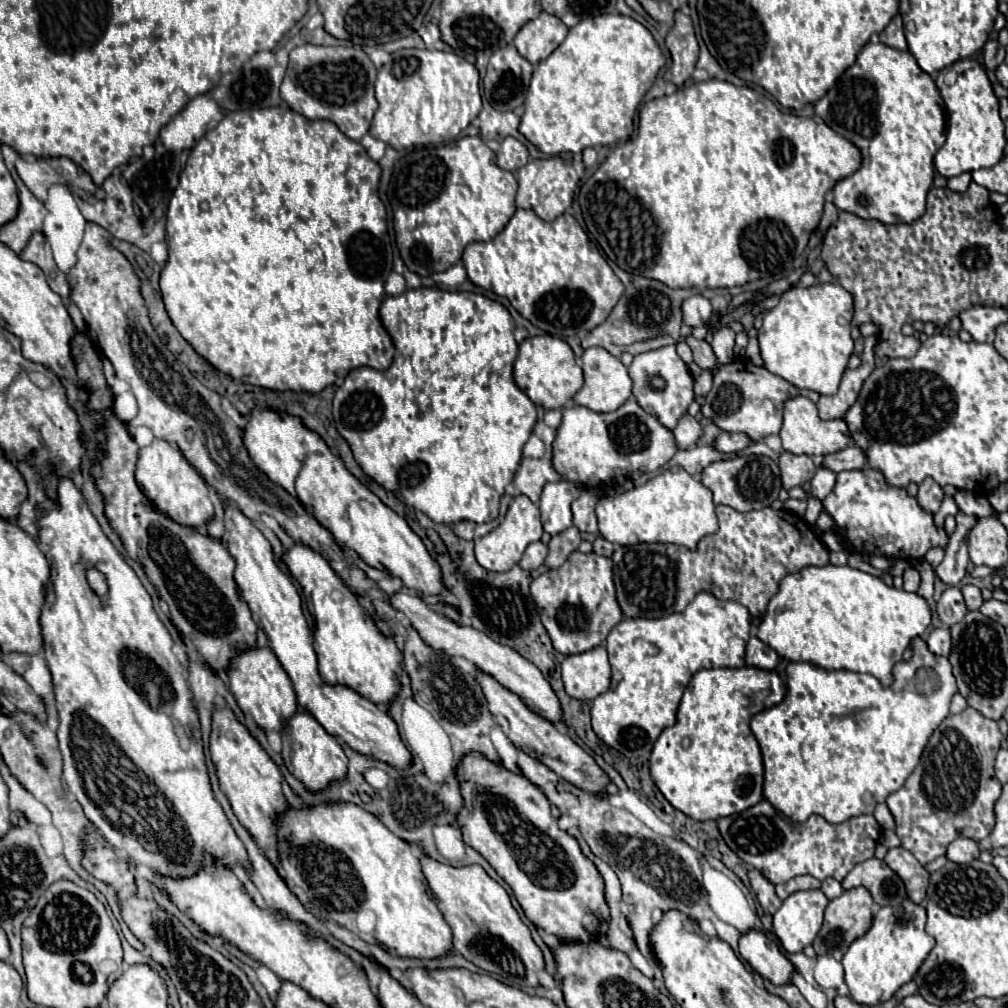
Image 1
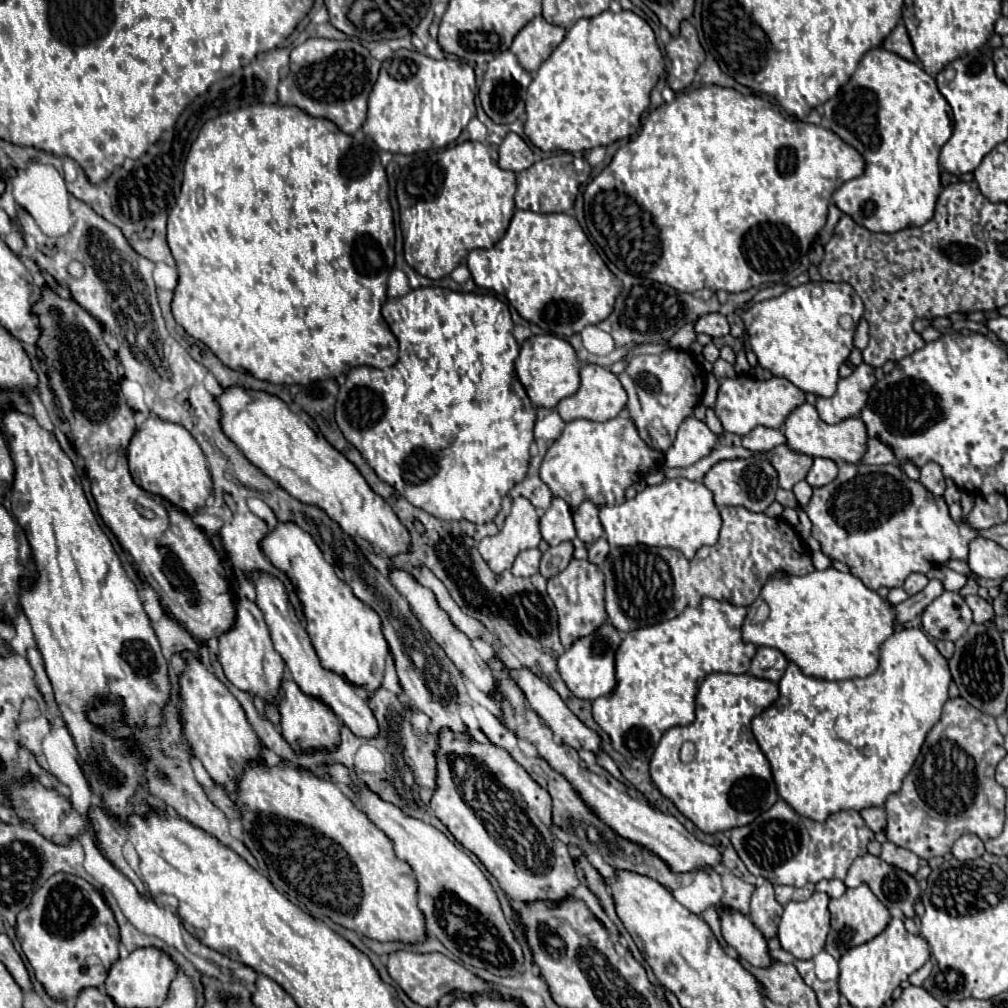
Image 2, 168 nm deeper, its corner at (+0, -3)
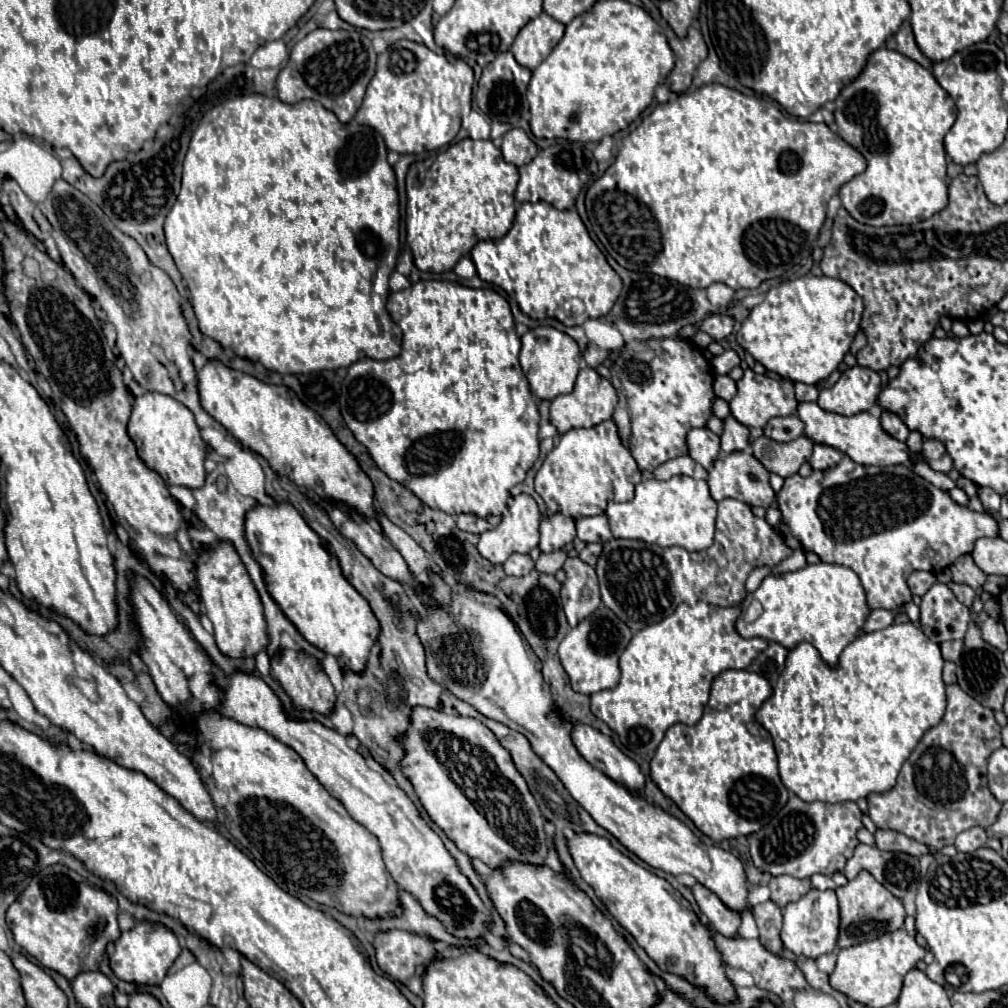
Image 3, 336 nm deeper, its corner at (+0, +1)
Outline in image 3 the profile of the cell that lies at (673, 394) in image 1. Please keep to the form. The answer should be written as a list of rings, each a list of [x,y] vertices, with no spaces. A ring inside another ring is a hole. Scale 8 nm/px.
[[[663,339],[663,341],[629,341],[623,351],[619,353],[617,361],[611,367],[613,377],[619,377],[625,393],[627,405],[631,411],[631,439],[629,449],[635,457],[641,471],[653,471],[663,461],[673,457],[685,455],[685,435],[693,427],[705,427],[707,419],[711,417],[711,403],[713,403],[713,367],[697,349],[695,343],[685,339]]]

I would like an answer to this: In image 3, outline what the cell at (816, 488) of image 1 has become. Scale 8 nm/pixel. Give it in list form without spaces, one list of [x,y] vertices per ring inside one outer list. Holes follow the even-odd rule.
[[[815,445],[813,449],[813,455],[809,459],[809,465],[815,469],[815,471],[825,471],[825,469],[831,469],[835,467],[839,461],[841,461],[841,453],[837,449],[829,449],[827,445]]]

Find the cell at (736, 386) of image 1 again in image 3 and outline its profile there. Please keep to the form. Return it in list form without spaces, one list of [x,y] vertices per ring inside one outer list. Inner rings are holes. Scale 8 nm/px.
[[[751,369],[737,381],[737,395],[729,401],[731,415],[743,423],[745,427],[763,427],[771,417],[791,415],[797,409],[795,399],[795,383],[789,379],[771,379],[765,375],[757,375]]]

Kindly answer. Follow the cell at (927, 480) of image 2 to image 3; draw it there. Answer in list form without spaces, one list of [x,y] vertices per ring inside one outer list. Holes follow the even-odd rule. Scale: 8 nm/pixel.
[[[925,439],[923,441],[923,451],[921,451],[925,463],[933,469],[933,471],[941,471],[941,473],[949,473],[953,467],[951,457],[947,455],[943,443],[933,441],[933,439]]]

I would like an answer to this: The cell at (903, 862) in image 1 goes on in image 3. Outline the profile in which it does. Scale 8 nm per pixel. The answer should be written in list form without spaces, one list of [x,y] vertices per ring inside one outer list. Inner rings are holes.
[[[877,829],[875,841],[877,841],[877,847],[881,851],[899,851],[899,853],[909,853],[913,857],[921,857],[921,855],[929,853],[929,847],[927,845],[917,843],[917,841],[905,837],[903,833],[897,833],[897,831]]]

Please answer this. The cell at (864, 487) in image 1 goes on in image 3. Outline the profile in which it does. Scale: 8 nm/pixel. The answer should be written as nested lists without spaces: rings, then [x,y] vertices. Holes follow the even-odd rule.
[[[843,457],[833,469],[813,471],[805,479],[801,475],[787,477],[783,489],[777,493],[777,501],[783,521],[805,551],[817,553],[821,561],[845,565],[859,575],[871,609],[899,609],[905,601],[911,601],[905,589],[911,571],[947,569],[957,557],[971,553],[975,539],[999,537],[999,523],[995,517],[957,505],[947,491],[921,479],[907,465],[889,465],[881,469],[875,465],[859,465]]]

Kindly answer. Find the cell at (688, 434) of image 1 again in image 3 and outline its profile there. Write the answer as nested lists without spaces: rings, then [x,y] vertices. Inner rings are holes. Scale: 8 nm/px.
[[[707,427],[689,429],[689,433],[687,433],[687,455],[695,463],[709,469],[713,465],[717,453],[719,453],[719,437],[711,429],[707,429]]]

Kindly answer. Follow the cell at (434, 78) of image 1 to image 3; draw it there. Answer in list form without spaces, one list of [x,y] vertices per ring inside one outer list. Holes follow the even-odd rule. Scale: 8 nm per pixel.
[[[413,43],[413,47],[407,47],[411,51],[401,53],[401,61],[397,57],[393,57],[393,49],[387,49],[385,53],[379,55],[377,59],[377,73],[371,79],[363,105],[359,107],[355,121],[359,125],[369,125],[371,129],[377,129],[377,133],[381,133],[381,137],[385,139],[385,145],[389,151],[397,151],[401,154],[421,154],[424,151],[439,150],[439,147],[449,145],[457,131],[461,129],[461,99],[457,93],[457,81],[469,83],[469,91],[473,85],[473,71],[471,67],[461,58],[453,55],[437,55],[433,51],[429,51],[425,45]]]

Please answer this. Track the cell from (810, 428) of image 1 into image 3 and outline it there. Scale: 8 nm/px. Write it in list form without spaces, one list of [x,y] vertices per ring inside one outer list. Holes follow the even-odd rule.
[[[799,403],[797,415],[805,423],[805,437],[809,437],[813,443],[829,445],[847,457],[851,457],[859,465],[907,465],[911,467],[911,453],[905,443],[889,437],[883,429],[877,417],[873,417],[869,411],[845,417],[837,413],[823,411],[817,403]]]

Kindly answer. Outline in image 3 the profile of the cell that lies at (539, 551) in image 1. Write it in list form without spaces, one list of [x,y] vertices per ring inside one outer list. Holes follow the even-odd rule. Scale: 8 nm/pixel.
[[[513,553],[513,555],[503,563],[505,573],[515,575],[515,577],[527,575],[533,567],[535,567],[535,561],[533,561],[527,553]]]

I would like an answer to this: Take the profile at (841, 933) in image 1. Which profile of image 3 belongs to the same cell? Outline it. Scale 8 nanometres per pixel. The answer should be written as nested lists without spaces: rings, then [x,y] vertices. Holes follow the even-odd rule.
[[[861,871],[853,881],[849,881],[843,887],[835,889],[839,899],[839,911],[841,911],[841,925],[839,925],[839,939],[837,947],[851,947],[875,937],[881,937],[885,933],[897,931],[903,927],[905,909],[901,899],[893,897],[881,883],[875,881],[875,877],[867,871]]]

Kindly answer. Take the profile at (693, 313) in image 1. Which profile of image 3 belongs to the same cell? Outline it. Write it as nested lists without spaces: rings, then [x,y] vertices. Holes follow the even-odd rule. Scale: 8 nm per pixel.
[[[715,313],[715,315],[709,315],[707,319],[703,319],[701,323],[701,331],[709,333],[715,341],[721,341],[725,339],[735,327],[735,319],[729,317],[729,315],[721,315],[721,313]]]

